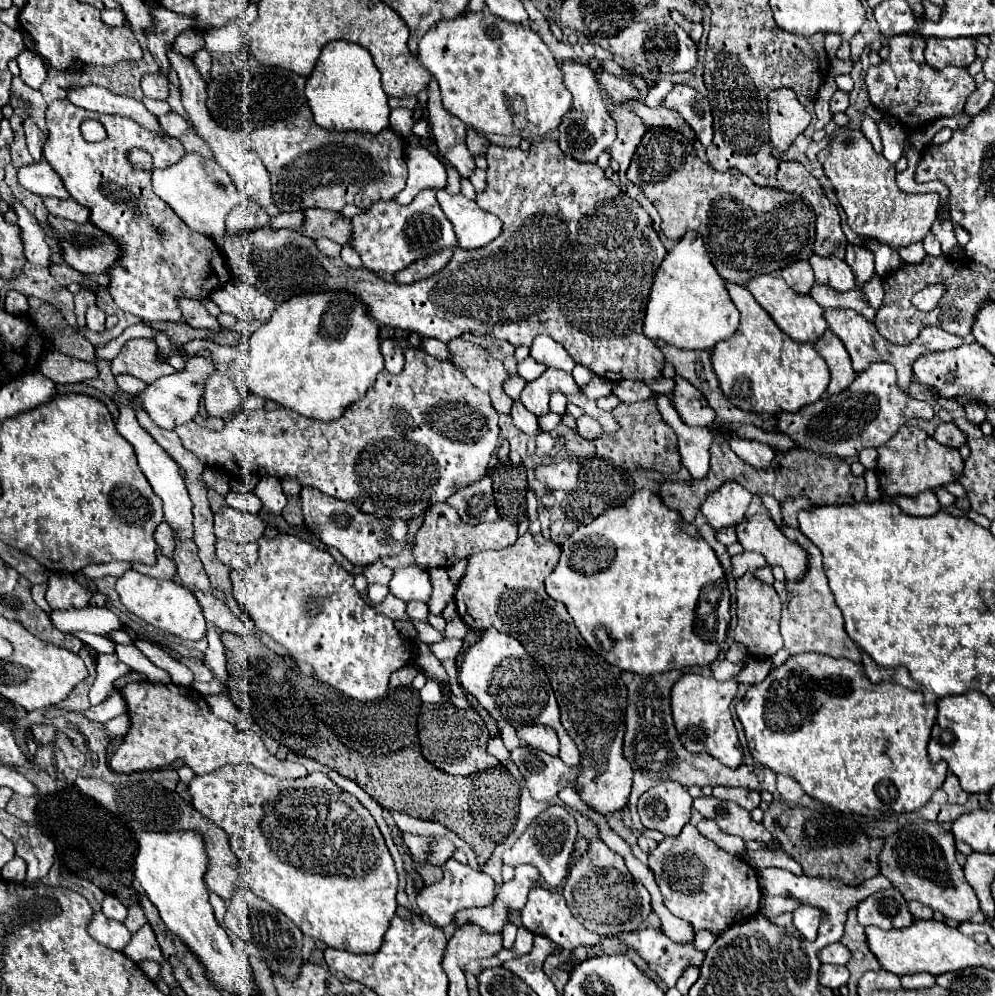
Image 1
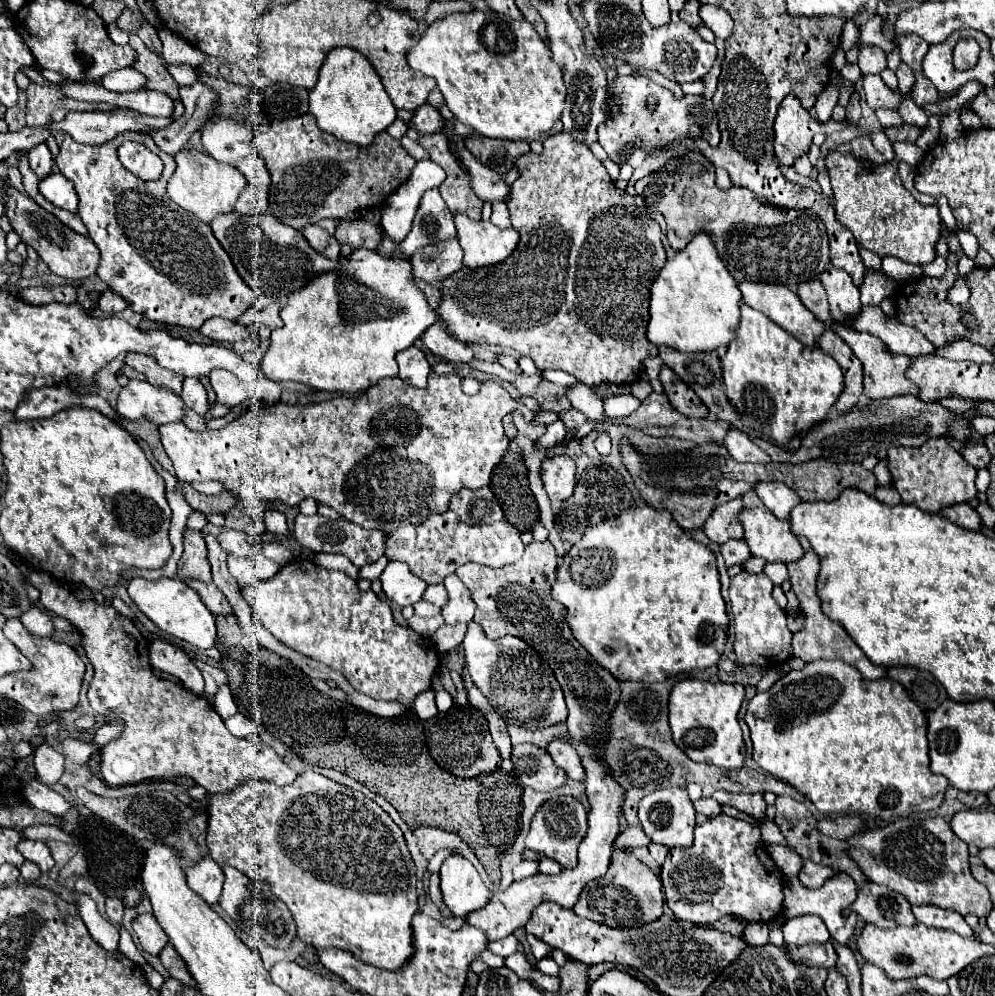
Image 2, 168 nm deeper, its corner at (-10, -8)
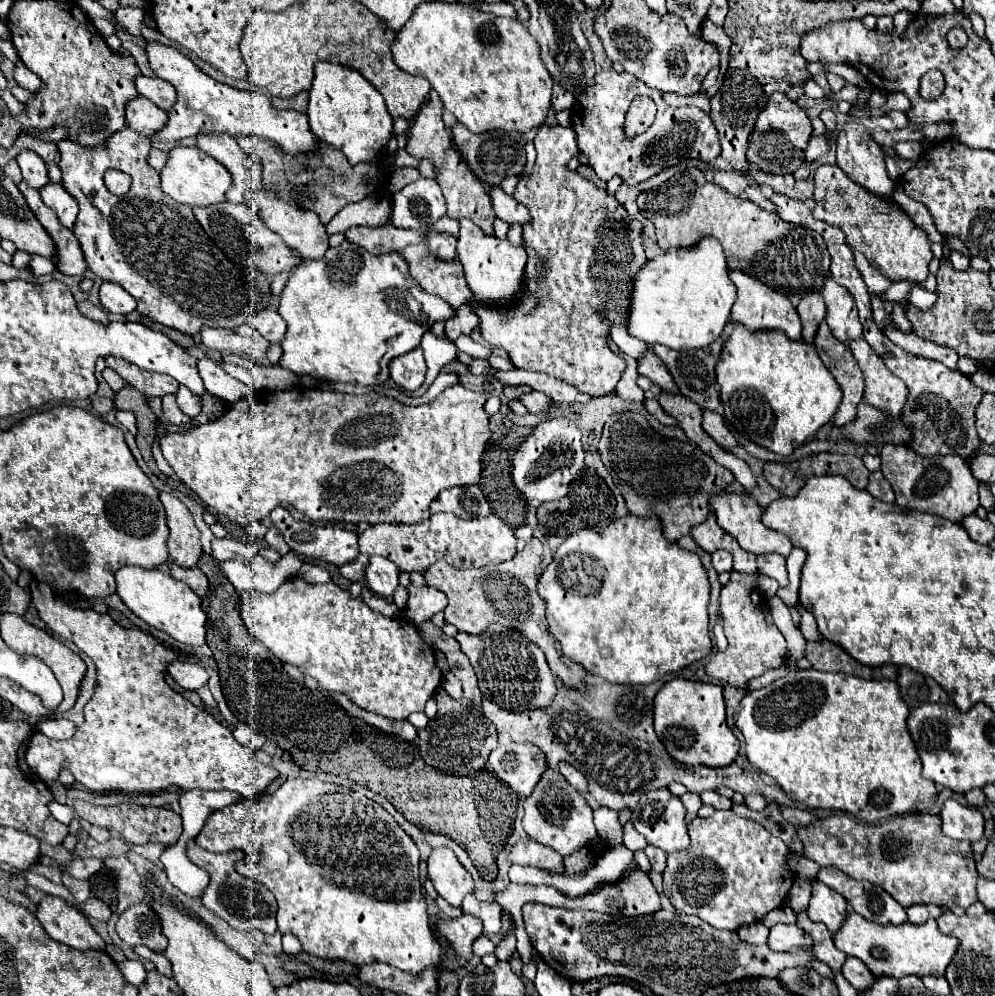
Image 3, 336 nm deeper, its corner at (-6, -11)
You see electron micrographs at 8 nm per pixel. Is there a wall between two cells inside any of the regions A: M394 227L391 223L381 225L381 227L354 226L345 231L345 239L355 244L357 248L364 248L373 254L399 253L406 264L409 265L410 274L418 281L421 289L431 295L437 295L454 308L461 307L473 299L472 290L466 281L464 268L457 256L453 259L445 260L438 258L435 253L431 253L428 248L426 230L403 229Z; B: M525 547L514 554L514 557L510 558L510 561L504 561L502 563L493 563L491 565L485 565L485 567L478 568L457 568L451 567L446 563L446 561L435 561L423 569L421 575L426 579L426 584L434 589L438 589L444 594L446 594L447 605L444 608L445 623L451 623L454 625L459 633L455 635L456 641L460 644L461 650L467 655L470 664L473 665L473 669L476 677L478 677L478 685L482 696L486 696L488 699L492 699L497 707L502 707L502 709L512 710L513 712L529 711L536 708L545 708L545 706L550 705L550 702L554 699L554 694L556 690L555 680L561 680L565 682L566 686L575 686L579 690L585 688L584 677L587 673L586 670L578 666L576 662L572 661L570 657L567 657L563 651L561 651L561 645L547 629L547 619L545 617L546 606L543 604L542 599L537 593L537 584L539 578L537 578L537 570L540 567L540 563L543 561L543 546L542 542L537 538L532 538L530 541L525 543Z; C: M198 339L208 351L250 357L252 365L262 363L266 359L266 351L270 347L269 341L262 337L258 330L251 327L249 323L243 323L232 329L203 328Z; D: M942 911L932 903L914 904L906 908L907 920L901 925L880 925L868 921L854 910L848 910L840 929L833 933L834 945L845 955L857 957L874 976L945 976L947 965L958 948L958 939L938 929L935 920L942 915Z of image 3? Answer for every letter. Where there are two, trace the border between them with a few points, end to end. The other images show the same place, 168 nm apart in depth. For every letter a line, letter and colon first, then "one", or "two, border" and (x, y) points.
A: one
B: two, border (459, 632), (476, 634), (495, 621), (515, 628), (539, 647), (556, 678)
C: one
D: two, border (907, 920), (916, 924), (930, 918), (934, 920)

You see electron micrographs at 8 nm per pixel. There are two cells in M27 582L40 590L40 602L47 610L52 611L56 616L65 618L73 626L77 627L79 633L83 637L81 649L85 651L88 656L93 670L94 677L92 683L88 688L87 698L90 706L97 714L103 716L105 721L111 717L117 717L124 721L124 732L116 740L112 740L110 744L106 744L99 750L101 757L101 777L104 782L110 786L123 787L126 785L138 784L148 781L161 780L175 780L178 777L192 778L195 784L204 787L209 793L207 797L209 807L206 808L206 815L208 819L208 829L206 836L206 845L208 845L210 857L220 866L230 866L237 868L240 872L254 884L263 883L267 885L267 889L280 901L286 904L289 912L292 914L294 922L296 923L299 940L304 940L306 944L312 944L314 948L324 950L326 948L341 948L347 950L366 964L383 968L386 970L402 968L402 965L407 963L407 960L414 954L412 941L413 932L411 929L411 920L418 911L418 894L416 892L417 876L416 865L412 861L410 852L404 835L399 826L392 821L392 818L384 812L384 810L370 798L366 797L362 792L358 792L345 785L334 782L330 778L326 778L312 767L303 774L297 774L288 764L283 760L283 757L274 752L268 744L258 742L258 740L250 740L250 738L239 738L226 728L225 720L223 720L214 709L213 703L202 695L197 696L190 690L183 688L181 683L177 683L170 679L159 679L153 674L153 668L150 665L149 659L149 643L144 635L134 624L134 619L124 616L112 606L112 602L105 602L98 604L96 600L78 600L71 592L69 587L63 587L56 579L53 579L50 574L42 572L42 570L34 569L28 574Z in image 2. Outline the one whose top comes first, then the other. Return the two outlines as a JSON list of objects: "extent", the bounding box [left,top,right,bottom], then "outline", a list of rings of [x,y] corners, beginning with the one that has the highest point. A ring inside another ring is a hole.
[{"extent":[27,569,297,793],"outline":[[[34,569],[28,574],[27,582],[40,590],[40,602],[56,616],[65,618],[77,627],[83,637],[81,649],[88,656],[94,677],[88,688],[87,698],[90,706],[105,721],[117,717],[124,721],[124,732],[110,744],[99,750],[101,757],[101,777],[110,786],[123,787],[148,781],[175,780],[178,777],[192,778],[195,784],[204,787],[208,793],[226,793],[238,783],[250,779],[263,779],[284,786],[293,784],[297,774],[274,752],[268,744],[239,738],[226,728],[223,720],[214,709],[213,703],[202,695],[197,696],[183,688],[181,683],[170,679],[159,679],[153,674],[149,659],[149,643],[134,624],[134,619],[124,616],[112,606],[112,602],[98,604],[96,600],[78,600],[69,587],[63,587],[50,574]]]},{"extent":[206,767,419,970],"outline":[[[312,767],[300,774],[293,784],[280,786],[263,779],[244,780],[229,792],[209,793],[207,801],[209,807],[206,808],[208,819],[206,845],[208,845],[210,857],[220,867],[230,866],[231,868],[237,868],[237,870],[246,875],[252,884],[257,882],[267,885],[269,892],[284,902],[292,914],[298,931],[297,939],[304,940],[306,944],[312,944],[318,950],[333,947],[347,950],[362,962],[386,970],[402,968],[402,965],[405,965],[407,960],[411,958],[411,955],[414,954],[411,920],[419,909],[418,894],[416,892],[417,868],[414,861],[412,861],[399,826],[392,821],[392,818],[376,802],[373,802],[362,792],[326,778],[326,776],[323,776]]]}]

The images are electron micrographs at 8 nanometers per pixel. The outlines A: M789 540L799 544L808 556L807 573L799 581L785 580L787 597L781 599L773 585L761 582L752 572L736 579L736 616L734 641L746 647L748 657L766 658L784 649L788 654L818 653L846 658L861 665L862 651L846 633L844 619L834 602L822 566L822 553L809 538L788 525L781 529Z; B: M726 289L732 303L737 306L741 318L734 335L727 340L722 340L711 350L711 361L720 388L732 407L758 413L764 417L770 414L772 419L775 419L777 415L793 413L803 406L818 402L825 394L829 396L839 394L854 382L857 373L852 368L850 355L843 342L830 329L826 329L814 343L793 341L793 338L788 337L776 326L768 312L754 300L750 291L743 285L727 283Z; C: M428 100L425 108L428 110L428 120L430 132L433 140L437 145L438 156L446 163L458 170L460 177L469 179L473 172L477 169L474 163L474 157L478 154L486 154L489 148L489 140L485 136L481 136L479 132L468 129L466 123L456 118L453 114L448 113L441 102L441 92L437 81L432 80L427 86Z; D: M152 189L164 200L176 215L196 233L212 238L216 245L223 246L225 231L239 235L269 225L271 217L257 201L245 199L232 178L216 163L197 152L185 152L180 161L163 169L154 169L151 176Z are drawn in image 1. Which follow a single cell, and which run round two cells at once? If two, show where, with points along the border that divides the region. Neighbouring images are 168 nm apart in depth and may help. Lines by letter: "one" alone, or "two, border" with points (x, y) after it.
A: two, border (784, 600), (778, 622), (783, 648)
B: two, border (813, 343), (813, 347), (823, 358), (829, 370), (830, 377), (825, 390), (826, 393)
C: two, border (468, 129), (465, 135), (465, 143), (467, 149), (474, 156)
D: two, border (244, 199), (224, 217), (226, 230)

